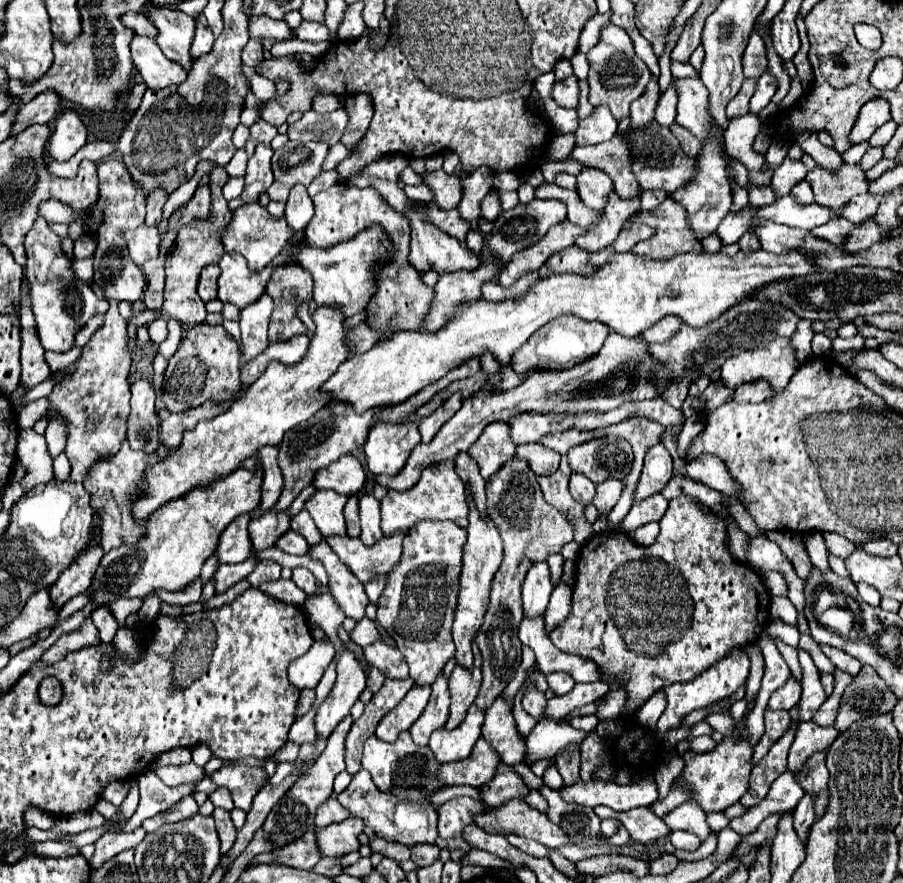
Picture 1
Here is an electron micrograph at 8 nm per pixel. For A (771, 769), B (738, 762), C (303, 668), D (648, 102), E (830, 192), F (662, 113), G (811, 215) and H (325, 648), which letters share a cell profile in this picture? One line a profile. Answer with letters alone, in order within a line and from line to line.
A
B
C H
D
E
F
G

